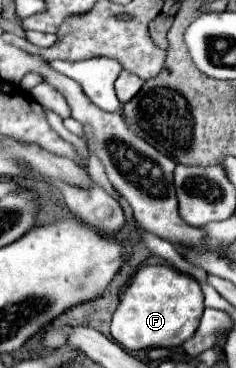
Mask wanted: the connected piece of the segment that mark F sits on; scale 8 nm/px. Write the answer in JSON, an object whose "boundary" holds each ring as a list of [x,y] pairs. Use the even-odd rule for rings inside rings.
{"boundary":[[[146,265],[124,291],[114,311],[110,333],[116,343],[130,351],[152,347],[178,347],[196,333],[204,311],[204,297],[194,277],[172,269],[170,265]]]}

